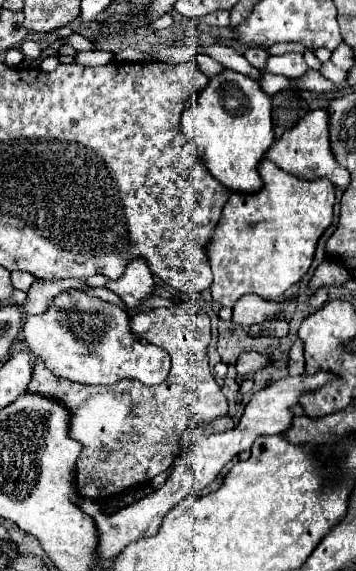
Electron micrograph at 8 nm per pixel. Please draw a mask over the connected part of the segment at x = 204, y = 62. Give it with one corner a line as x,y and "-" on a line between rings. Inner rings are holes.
196,55
196,59
198,59
200,69
202,69
208,77
216,77
216,75
220,75
220,71
224,71
224,69
226,69
226,65
222,65
222,63
214,61
214,59
212,59
212,57
208,57
208,55

